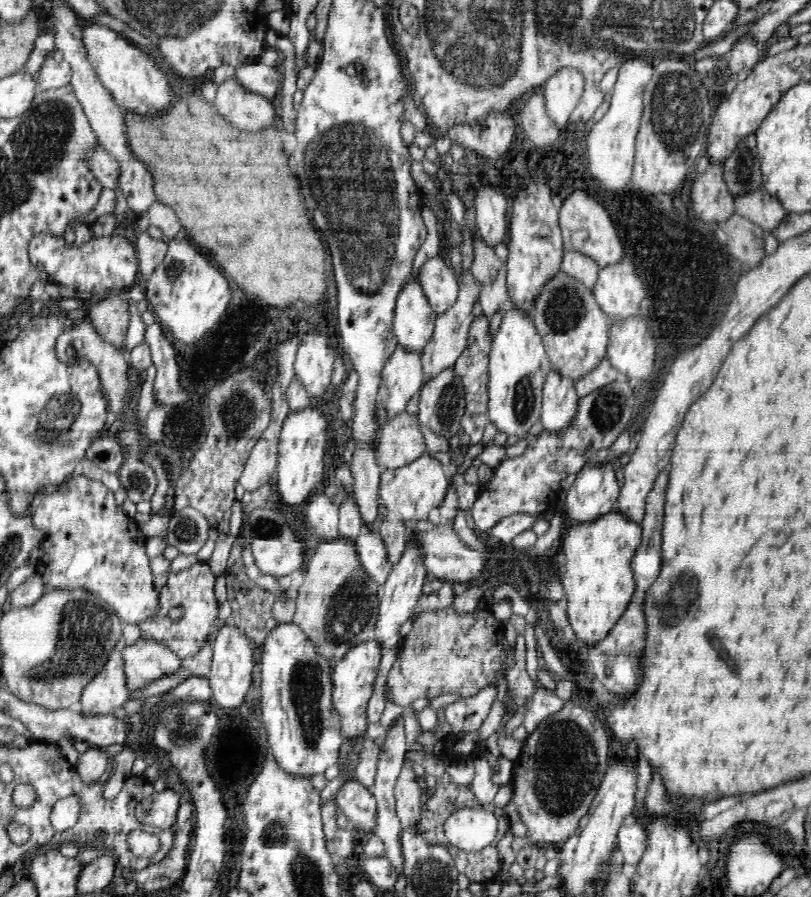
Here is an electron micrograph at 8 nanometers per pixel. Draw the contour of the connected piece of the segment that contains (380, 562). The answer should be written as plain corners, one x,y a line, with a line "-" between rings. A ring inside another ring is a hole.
363,530
354,541
358,562
380,587
387,581
393,564
388,560
388,549
379,531

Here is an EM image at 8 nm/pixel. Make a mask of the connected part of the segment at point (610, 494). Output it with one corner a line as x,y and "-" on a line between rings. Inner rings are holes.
612,463
585,466
567,490
563,514
570,524
596,520
615,509
619,492

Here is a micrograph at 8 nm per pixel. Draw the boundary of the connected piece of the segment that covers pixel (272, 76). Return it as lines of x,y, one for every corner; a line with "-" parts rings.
262,63
249,64
236,68
234,78
250,92
274,99
280,90
283,75
279,68

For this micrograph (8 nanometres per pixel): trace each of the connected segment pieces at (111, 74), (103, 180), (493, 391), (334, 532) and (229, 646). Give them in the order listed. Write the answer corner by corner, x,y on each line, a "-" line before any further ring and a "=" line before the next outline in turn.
88,23
83,28
83,43
88,60
92,63
104,88
110,91
114,102
131,114
160,114
174,100
174,92
164,72
158,69
158,62
152,54
134,44
123,34
106,25
=
95,145
94,148
87,149
83,153
82,162
86,163
86,167
94,173
103,188
114,190
118,186
120,165
104,147
=
512,306
506,309
492,340
487,385
489,402
486,414
498,431
508,436
523,436
529,432
532,424
541,418
543,384
552,370
533,318
=
314,493
307,500
303,516
307,525
314,528
324,540
330,541
338,536
339,505
332,501
332,497
=
225,626
218,630
213,643
213,657
211,658
211,671
208,674
212,701
224,708
236,708
246,698
246,692
252,682
254,670
254,656
250,648
248,637
235,626

